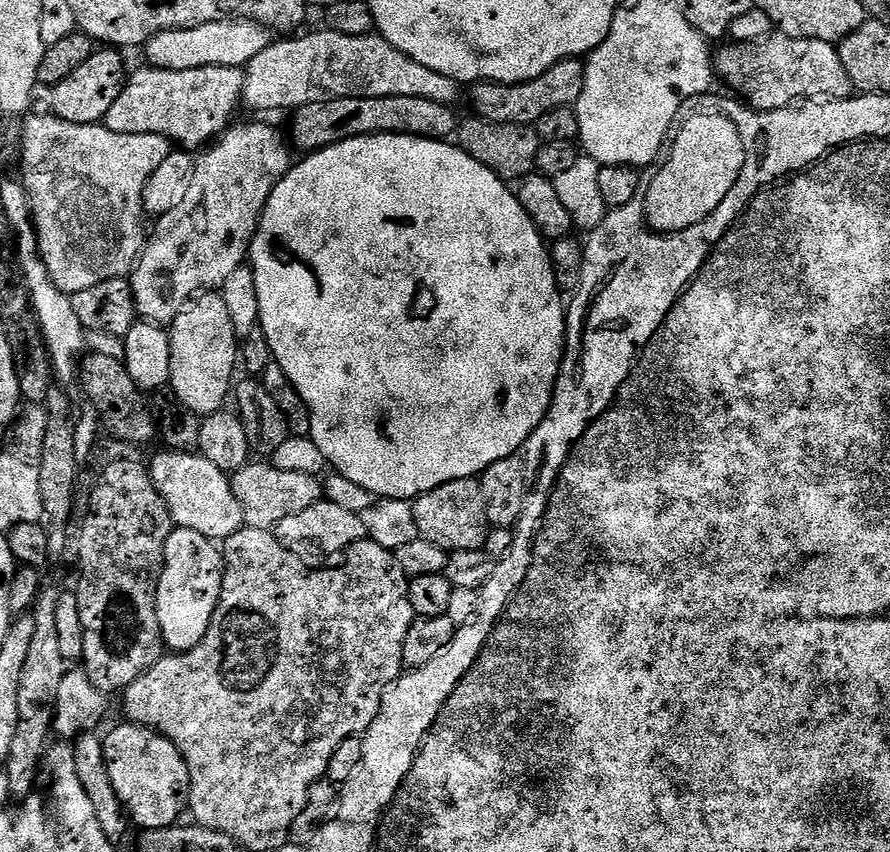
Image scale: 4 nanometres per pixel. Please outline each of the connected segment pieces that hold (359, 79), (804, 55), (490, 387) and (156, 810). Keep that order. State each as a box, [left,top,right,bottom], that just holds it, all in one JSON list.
[[243,31,462,113],[714,34,853,112],[250,134,568,502],[103,723,192,829]]

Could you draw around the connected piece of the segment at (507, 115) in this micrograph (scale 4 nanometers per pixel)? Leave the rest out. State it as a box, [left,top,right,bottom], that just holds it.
[471,58,585,125]

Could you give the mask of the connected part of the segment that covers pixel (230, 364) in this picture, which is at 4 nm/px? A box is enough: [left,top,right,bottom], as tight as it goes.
[168,295,242,418]

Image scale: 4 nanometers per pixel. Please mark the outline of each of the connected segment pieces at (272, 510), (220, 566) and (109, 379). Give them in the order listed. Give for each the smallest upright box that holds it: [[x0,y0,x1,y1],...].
[[230,462,322,529],[156,527,224,653],[78,351,158,444]]

